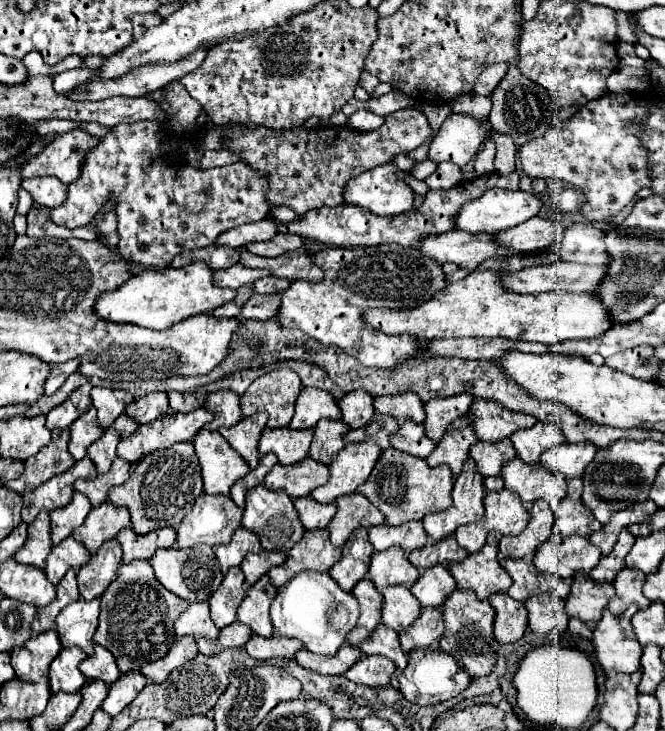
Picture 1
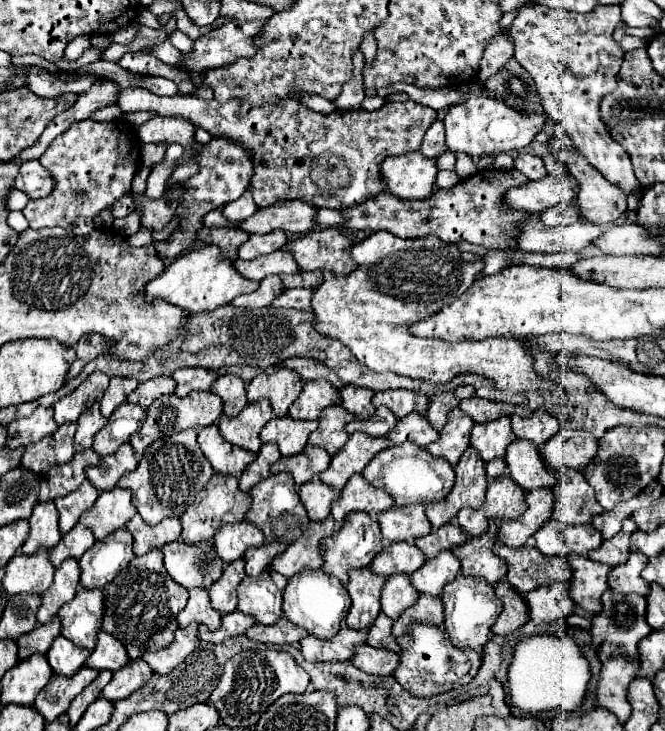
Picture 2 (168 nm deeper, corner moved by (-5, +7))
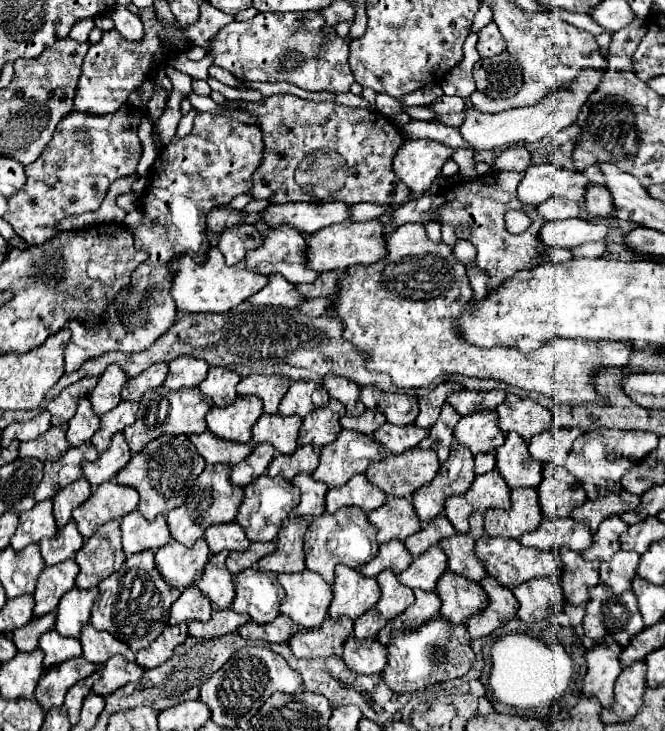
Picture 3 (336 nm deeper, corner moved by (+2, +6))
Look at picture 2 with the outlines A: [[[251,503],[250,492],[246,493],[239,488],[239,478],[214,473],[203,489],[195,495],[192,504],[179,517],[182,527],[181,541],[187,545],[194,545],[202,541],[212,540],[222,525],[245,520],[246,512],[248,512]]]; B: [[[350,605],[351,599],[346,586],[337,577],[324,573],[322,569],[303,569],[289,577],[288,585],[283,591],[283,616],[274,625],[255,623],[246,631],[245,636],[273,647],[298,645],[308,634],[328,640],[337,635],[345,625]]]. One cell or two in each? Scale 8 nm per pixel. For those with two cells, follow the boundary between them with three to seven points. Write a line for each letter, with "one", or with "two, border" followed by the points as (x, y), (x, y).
A: one
B: two, border (283, 616), (296, 624), (309, 633)

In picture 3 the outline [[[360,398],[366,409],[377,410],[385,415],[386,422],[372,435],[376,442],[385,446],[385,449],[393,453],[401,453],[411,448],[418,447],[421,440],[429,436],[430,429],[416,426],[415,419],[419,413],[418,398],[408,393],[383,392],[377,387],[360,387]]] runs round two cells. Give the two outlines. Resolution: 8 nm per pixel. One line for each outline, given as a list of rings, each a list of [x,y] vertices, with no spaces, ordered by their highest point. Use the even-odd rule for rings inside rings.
[[[369,385],[360,387],[360,398],[366,409],[382,412],[386,421],[394,425],[414,424],[419,413],[418,398],[408,393],[383,392]]]
[[[385,422],[372,435],[376,442],[393,453],[401,453],[418,447],[421,440],[429,436],[430,429],[419,428],[416,424],[399,426]]]

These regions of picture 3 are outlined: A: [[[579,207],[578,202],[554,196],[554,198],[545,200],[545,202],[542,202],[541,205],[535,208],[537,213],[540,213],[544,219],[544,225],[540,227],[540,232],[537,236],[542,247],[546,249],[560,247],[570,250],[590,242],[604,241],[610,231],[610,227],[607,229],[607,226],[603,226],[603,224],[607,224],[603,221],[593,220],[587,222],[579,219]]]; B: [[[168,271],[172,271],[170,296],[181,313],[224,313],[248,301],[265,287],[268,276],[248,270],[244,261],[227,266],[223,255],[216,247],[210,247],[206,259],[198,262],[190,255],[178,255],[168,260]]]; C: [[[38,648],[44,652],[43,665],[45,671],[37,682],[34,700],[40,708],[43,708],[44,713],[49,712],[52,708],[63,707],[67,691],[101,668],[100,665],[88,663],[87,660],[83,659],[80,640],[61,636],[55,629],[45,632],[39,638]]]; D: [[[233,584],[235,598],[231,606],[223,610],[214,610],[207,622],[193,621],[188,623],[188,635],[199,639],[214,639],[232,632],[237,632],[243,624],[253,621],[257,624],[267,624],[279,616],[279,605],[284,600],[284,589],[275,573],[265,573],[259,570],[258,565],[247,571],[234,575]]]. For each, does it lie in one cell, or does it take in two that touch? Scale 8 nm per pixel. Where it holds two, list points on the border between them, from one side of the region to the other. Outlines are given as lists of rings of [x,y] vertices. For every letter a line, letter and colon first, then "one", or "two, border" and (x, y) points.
A: two, border (577, 217), (560, 220), (544, 221)
B: one
C: two, border (81, 656), (63, 661), (45, 670)
D: two, border (229, 607), (237, 613), (246, 614), (251, 620)

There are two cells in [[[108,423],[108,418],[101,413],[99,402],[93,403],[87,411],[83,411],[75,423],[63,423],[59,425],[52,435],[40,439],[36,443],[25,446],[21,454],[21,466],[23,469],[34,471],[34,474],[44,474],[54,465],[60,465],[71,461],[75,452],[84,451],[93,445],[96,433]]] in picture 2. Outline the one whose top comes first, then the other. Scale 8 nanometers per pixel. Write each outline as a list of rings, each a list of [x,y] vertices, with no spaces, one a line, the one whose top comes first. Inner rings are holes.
[[[95,402],[81,413],[75,423],[77,431],[73,446],[75,452],[80,452],[92,447],[96,433],[107,425],[108,418],[102,415],[99,402]]]
[[[63,423],[52,435],[25,446],[21,454],[22,468],[41,475],[54,465],[71,461],[75,455],[73,445],[76,431],[76,423]]]

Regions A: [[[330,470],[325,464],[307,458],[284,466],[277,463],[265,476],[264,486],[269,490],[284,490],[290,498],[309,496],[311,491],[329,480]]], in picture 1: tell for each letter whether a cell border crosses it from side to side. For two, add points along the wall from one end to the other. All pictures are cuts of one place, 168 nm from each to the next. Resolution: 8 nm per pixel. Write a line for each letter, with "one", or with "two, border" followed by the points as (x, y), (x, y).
A: one

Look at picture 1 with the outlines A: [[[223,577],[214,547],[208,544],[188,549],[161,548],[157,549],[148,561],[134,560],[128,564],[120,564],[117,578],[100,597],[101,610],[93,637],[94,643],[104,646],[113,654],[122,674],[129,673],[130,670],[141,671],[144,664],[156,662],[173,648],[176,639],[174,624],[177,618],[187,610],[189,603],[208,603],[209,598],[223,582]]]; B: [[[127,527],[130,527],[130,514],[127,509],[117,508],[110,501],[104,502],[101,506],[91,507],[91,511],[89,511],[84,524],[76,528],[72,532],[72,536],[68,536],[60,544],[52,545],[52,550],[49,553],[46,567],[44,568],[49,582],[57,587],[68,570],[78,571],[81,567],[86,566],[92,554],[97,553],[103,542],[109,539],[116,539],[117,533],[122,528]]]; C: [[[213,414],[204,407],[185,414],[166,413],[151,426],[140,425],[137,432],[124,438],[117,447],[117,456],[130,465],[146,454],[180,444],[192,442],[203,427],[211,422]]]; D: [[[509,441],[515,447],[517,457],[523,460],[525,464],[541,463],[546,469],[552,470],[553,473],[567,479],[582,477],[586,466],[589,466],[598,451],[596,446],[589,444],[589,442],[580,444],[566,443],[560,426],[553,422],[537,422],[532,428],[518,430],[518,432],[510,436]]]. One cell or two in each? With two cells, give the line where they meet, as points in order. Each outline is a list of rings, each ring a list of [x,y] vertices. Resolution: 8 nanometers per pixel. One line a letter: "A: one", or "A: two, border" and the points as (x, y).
A: two, border (148, 560), (154, 577), (164, 587), (188, 603)
B: two, border (71, 537), (76, 539), (91, 554)
C: one
D: two, border (565, 443), (559, 443), (550, 447), (539, 458), (540, 462)

